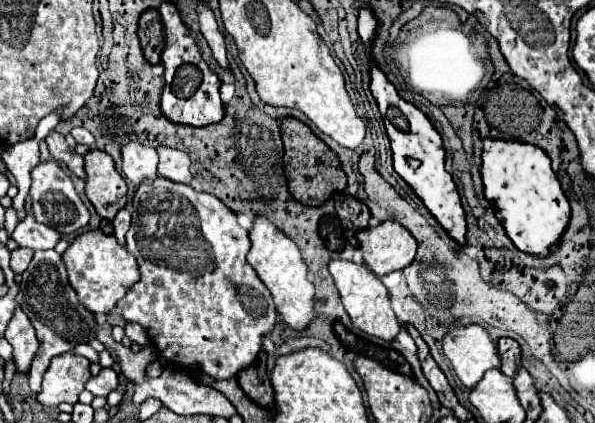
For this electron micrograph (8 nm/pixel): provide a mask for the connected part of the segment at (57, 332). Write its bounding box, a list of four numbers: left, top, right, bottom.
[16,249,96,393]

